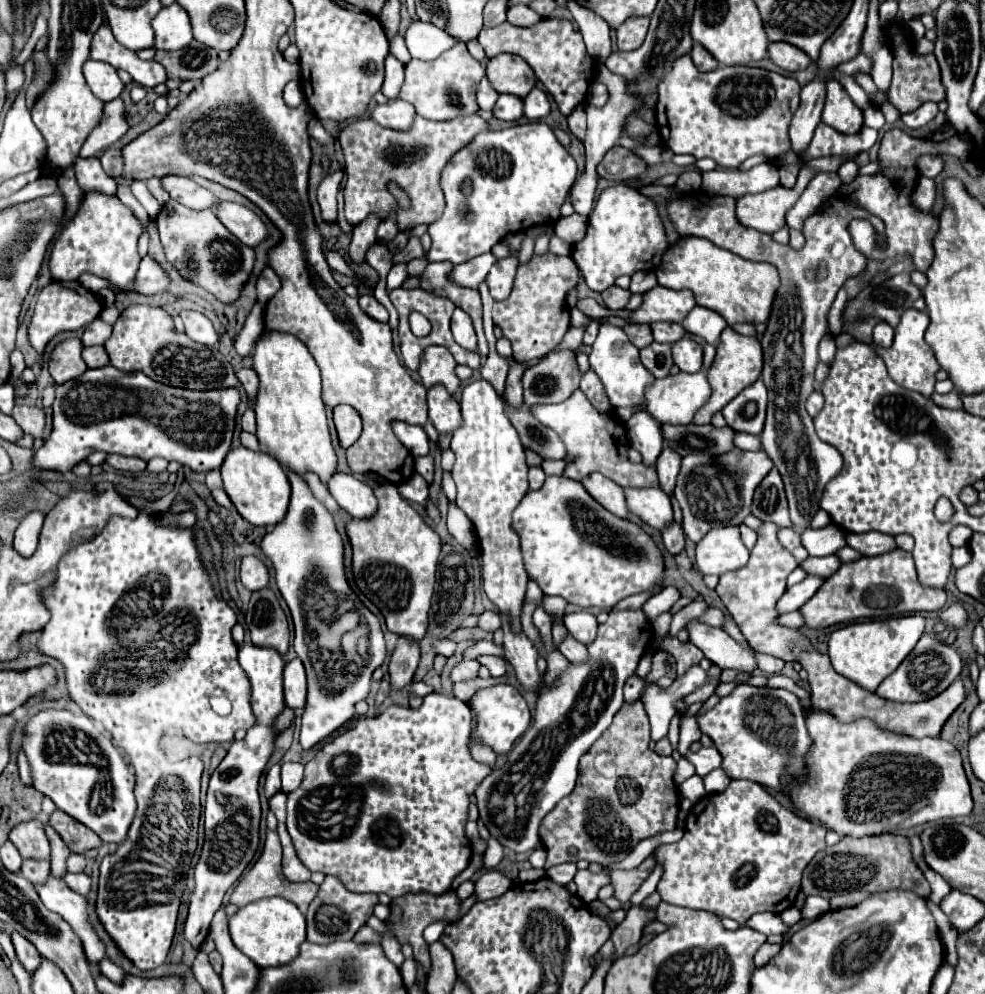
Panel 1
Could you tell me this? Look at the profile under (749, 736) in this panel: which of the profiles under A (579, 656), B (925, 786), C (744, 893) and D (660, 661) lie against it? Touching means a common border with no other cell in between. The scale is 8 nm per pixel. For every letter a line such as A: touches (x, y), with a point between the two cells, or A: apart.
A: apart
B: touches (803, 758)
C: touches (748, 780)
D: apart

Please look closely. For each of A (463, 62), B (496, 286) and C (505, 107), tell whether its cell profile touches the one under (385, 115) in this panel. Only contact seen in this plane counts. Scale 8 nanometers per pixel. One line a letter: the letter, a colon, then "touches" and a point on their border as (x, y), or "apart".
A: touches (409, 103)
B: apart
C: apart

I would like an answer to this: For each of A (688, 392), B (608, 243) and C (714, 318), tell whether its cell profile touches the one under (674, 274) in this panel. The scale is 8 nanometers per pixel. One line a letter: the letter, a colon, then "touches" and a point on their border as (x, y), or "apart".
A: apart
B: touches (661, 259)
C: touches (716, 312)

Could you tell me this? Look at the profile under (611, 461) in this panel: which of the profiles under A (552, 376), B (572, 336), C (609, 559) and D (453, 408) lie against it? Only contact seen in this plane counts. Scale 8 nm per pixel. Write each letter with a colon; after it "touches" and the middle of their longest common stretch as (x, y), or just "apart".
A: touches (555, 402)
B: apart
C: touches (571, 478)
D: apart

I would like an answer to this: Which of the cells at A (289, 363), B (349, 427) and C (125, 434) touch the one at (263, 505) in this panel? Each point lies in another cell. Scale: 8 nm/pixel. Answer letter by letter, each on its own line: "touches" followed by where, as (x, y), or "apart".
A: touches (275, 459)
B: apart
C: touches (224, 458)

